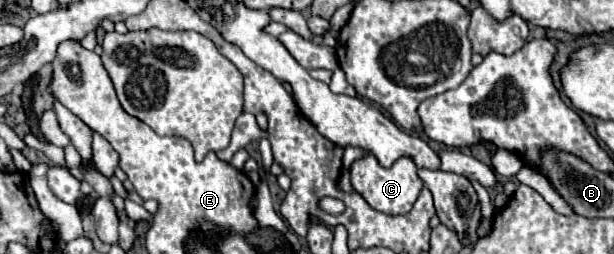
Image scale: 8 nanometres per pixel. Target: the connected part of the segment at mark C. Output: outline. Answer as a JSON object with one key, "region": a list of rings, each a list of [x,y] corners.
{"region":[[[367,154],[351,164],[351,184],[353,184],[355,192],[359,192],[373,210],[379,210],[379,212],[391,214],[391,216],[409,212],[423,188],[423,182],[417,176],[417,166],[411,158],[399,158],[391,168],[383,168],[383,166],[379,166],[379,162],[373,154]]]}

